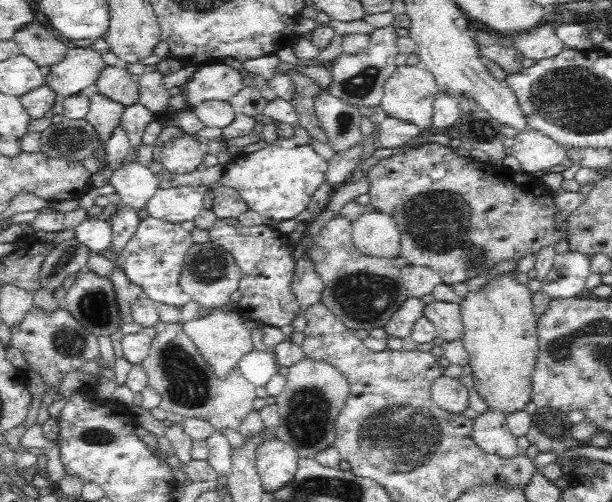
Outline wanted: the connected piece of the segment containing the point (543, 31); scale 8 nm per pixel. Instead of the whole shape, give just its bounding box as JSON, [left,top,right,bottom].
[513,23,567,61]

